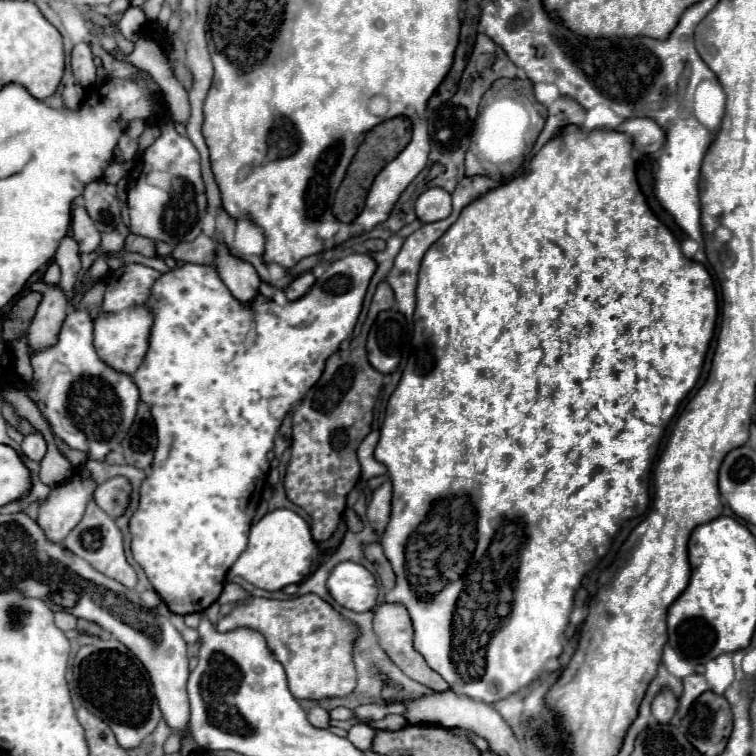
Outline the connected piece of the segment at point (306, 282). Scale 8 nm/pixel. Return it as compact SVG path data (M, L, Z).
M304 273L304 275L300 275L298 279L294 279L292 285L290 285L290 289L286 291L288 301L298 301L298 299L302 299L302 295L306 295L306 293L310 291L310 287L314 285L314 281L316 281L316 277L314 277L312 273Z

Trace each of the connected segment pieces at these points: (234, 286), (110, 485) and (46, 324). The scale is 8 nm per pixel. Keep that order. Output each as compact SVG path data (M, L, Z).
M218 245L216 269L220 279L226 283L226 287L242 305L250 305L256 299L260 287L256 269L250 263L232 257L224 245Z
M112 477L106 483L98 485L94 491L94 501L110 517L122 515L128 505L128 499L130 499L130 483L126 477Z
M36 281L32 289L42 293L42 301L28 329L28 351L38 351L56 343L56 335L68 313L68 295L58 285L44 281Z

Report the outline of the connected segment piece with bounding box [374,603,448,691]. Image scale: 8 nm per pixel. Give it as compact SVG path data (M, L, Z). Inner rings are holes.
M398 603L378 605L374 611L374 633L376 633L382 649L386 651L386 655L392 659L392 663L398 665L410 679L414 679L414 681L418 681L418 683L422 683L434 691L446 691L448 689L448 683L436 671L432 671L426 665L424 657L418 651L414 651L414 647L412 647L412 621L410 621L410 617L402 605L398 605Z

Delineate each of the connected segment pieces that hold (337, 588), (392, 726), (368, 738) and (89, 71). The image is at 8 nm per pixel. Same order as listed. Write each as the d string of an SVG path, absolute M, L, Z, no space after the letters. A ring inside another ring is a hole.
M338 563L326 583L332 599L350 611L370 611L376 605L378 589L374 575L360 563Z
M386 715L386 719L374 721L374 723L370 723L370 725L374 725L376 729L390 729L390 731L396 731L398 727L406 727L408 721L406 721L402 715Z
M360 723L360 725L354 725L350 731L348 731L348 741L356 747L356 749L360 749L360 751L370 751L372 749L372 743L374 743L374 727L370 727L370 725L364 725L364 723Z
M78 43L72 49L72 71L82 87L92 87L96 83L96 65L92 61L92 51L88 43Z

